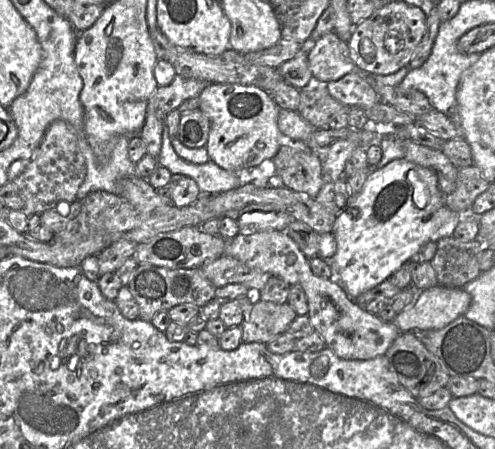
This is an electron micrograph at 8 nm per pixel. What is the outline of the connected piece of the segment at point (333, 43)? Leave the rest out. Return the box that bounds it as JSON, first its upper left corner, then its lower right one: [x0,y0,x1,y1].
[307,31,356,83]

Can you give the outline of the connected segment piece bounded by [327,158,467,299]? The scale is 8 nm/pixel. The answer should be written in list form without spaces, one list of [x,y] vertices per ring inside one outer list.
[[[405,158],[396,159],[389,162],[383,168],[371,169],[365,183],[362,186],[361,191],[354,197],[349,198],[345,208],[337,215],[333,225],[332,234],[335,237],[337,250],[334,257],[330,262],[332,273],[334,273],[333,282],[338,283],[341,288],[352,299],[356,299],[362,293],[378,286],[382,282],[388,280],[403,264],[410,262],[413,257],[419,252],[419,250],[428,242],[437,242],[442,237],[451,237],[457,224],[461,221],[462,217],[467,214],[459,214],[450,210],[445,204],[445,196],[441,192],[438,186],[438,180],[435,173],[426,167],[419,166],[413,162],[408,161]]]

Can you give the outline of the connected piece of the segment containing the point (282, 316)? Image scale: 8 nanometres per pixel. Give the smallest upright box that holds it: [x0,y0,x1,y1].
[241,299,297,344]

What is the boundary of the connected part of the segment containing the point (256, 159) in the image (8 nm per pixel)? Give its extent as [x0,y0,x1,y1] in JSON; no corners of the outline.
[198,83,285,172]

